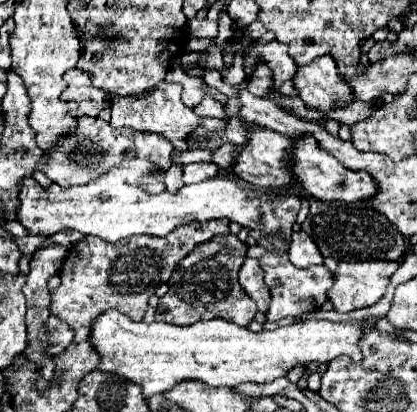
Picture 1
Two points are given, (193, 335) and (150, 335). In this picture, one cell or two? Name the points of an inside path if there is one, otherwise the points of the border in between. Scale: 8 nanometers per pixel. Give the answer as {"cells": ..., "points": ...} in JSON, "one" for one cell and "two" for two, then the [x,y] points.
{"cells":"one","points":[[172,333]]}

